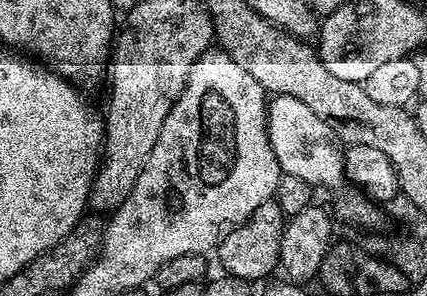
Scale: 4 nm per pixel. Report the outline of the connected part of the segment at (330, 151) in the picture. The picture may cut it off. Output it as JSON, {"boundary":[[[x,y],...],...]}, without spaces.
{"boundary":[[[272,96],[268,100],[268,137],[281,173],[302,178],[313,186],[321,184],[324,188],[336,188],[345,183],[345,153],[341,141],[331,126],[322,122],[310,106],[298,102],[298,98]]]}

